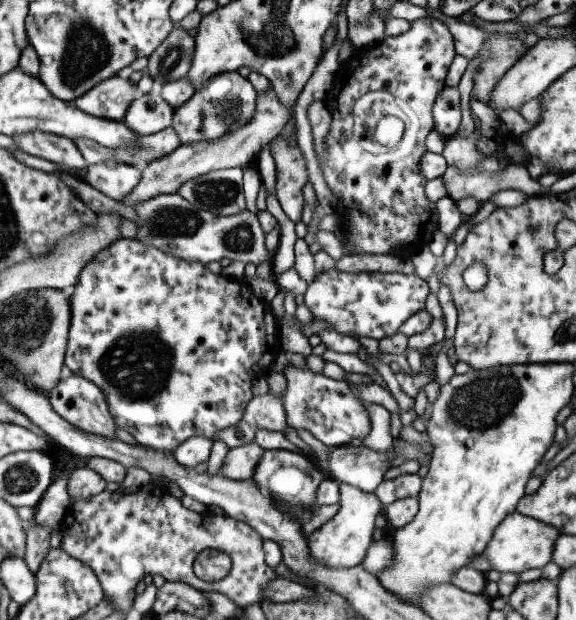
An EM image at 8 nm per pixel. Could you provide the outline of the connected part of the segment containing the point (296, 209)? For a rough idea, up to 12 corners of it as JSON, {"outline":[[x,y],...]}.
{"outline":[[296,134],[269,143],[277,202],[299,222],[308,179]]}

